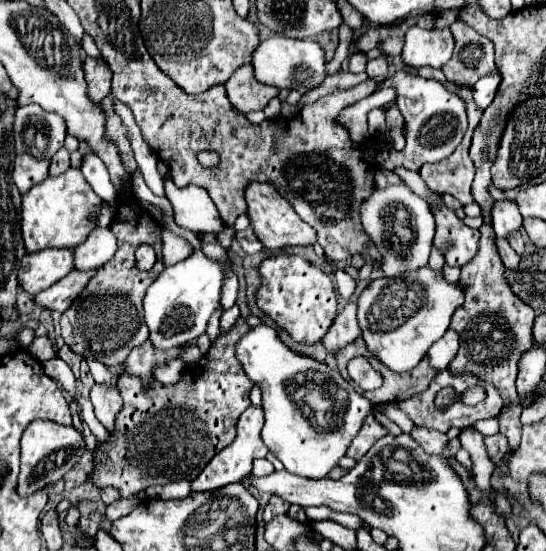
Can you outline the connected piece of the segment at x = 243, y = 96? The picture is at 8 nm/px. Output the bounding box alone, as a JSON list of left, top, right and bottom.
[226,64,280,112]

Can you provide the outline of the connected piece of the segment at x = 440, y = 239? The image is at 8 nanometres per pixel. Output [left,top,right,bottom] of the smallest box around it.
[434,202,480,266]

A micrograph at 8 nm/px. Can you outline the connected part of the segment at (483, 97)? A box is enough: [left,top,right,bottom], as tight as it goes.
[474,70,502,108]

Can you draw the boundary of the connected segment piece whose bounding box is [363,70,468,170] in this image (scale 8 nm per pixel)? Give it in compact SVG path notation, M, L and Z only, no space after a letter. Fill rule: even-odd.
M402 70L392 76L392 84L398 90L398 108L404 116L404 128L410 130L410 134L406 134L406 148L399 152L392 147L381 147L375 142L372 148L364 149L364 159L368 163L378 164L384 170L394 170L398 166L404 166L408 170L420 170L428 162L440 162L448 158L462 142L468 128L466 102L458 94L450 92L442 82L426 80L422 76ZM434 116L436 124L428 124L428 120Z

